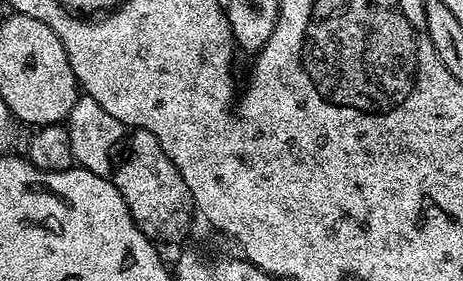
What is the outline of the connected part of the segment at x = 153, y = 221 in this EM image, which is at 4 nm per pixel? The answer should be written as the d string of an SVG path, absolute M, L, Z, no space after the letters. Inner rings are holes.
M135 128L123 140L117 152L112 182L124 197L130 216L136 221L141 232L155 243L178 241L188 231L195 206L191 190L186 186L180 171L164 153L160 141L147 130Z

